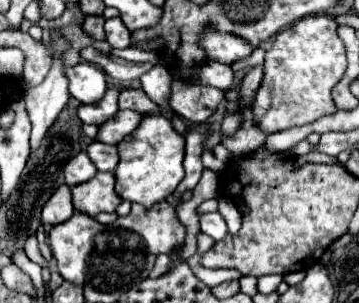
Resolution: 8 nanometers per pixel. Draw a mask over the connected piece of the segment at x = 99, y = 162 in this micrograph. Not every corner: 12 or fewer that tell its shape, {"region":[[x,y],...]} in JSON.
{"region":[[93,141],[87,155],[99,171],[115,171],[115,145]]}

